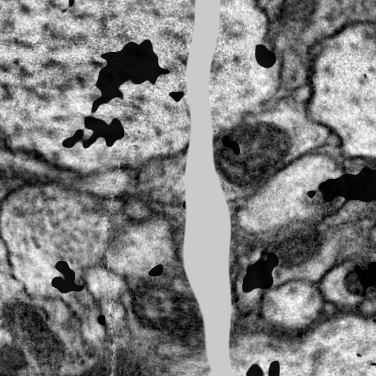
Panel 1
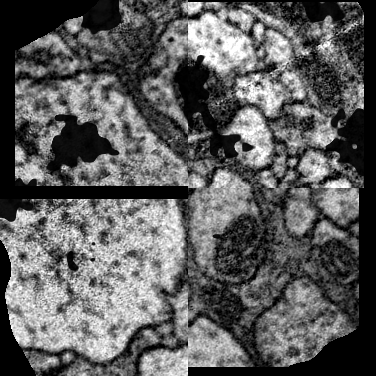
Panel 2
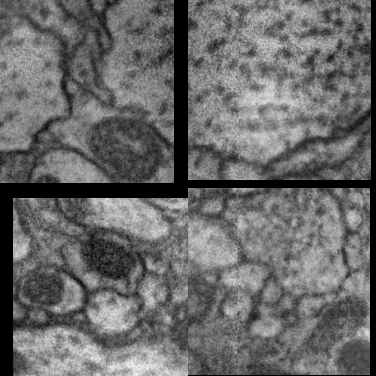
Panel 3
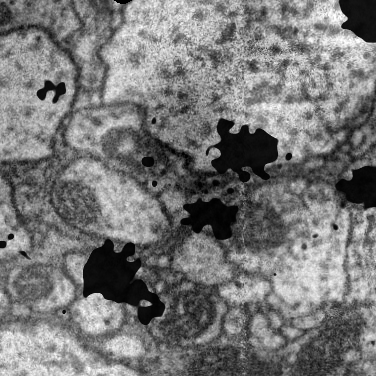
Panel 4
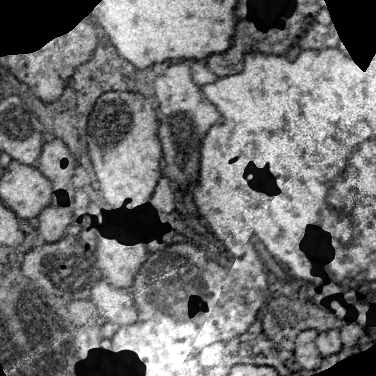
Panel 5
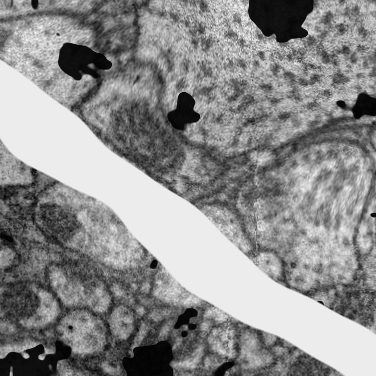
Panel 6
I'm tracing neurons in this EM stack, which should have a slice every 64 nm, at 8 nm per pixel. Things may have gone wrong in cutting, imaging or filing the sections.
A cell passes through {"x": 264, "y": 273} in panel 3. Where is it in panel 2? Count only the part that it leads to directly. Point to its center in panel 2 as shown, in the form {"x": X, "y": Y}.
{"x": 258, "y": 88}

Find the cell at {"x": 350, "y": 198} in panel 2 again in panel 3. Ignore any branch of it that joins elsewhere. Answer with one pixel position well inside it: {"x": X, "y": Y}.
{"x": 111, "y": 315}

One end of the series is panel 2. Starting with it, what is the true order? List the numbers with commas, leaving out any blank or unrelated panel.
2, 5, 4, 6, 1, 3

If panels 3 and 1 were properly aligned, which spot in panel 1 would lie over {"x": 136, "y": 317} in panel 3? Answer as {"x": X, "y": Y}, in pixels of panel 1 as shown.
{"x": 264, "y": 306}

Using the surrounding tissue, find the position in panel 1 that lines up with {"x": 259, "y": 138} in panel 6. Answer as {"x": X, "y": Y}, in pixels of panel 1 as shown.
{"x": 117, "y": 158}

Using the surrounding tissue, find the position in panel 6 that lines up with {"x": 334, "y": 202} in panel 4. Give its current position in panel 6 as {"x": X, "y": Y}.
{"x": 362, "y": 161}

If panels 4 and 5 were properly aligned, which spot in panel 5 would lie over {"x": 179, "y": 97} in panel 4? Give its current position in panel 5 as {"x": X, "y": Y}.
{"x": 253, "y": 149}

